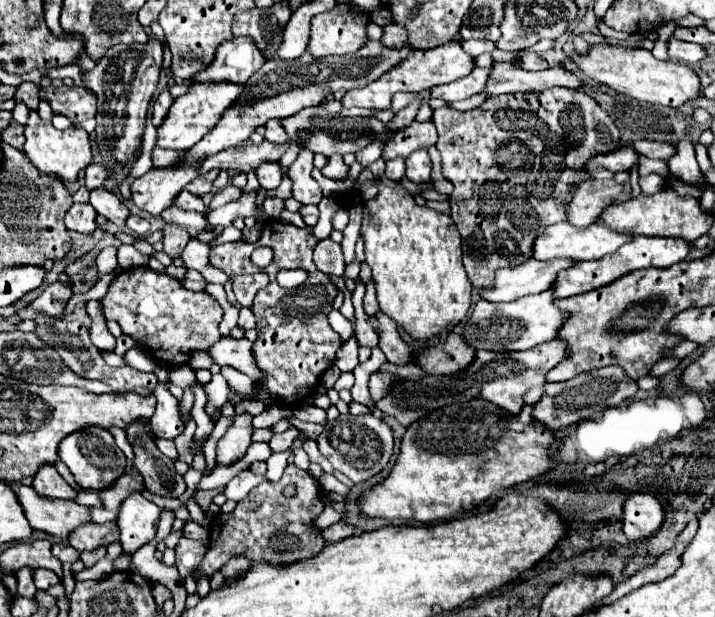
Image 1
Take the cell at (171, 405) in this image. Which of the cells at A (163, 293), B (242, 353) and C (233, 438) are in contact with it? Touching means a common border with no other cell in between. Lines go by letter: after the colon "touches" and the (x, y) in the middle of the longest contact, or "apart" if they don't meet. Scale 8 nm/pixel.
A: touches (163, 366)
B: apart
C: apart

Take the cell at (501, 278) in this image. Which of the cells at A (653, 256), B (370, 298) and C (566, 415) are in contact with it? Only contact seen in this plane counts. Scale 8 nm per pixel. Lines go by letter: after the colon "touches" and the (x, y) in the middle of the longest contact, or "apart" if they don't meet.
A: touches (560, 271)
B: apart
C: apart

